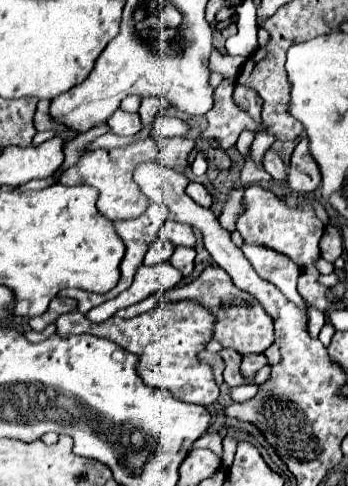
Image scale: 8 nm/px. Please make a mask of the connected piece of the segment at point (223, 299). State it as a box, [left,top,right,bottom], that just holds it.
[115,265,273,355]

